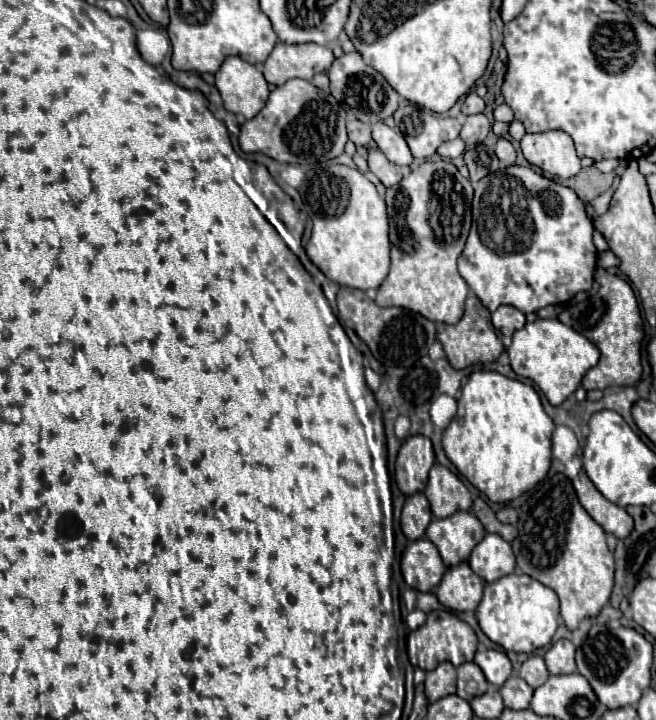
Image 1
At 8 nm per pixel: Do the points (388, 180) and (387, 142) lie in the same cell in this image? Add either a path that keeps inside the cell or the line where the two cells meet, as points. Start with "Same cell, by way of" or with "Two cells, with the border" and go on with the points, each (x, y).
Two cells, with the border (373, 145), (378, 147), (390, 162), (394, 162), (394, 164), (407, 169)

